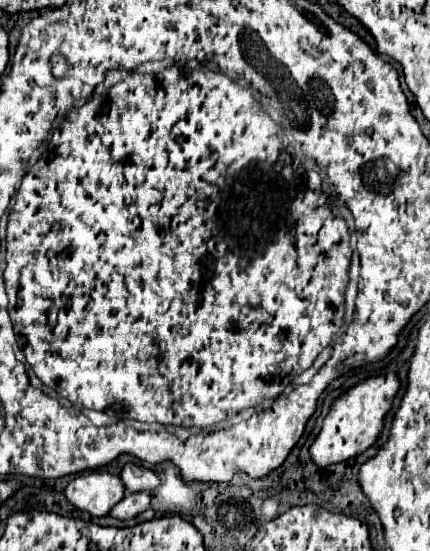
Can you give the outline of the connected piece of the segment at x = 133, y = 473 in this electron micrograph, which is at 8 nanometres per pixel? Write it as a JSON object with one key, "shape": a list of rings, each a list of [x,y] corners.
{"shape":[[[126,464],[120,474],[124,486],[128,492],[138,492],[138,490],[152,490],[160,484],[160,478],[152,470],[144,470],[134,464]]]}

